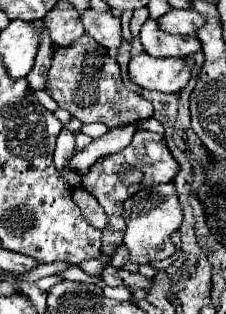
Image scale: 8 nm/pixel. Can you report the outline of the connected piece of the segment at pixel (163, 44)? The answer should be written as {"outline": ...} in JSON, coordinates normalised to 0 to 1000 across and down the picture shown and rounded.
{"outline":[[[655,61],[619,92],[619,131],[655,175],[673,182],[832,182],[894,156],[876,118],[761,111],[699,92],[681,61]]]}

